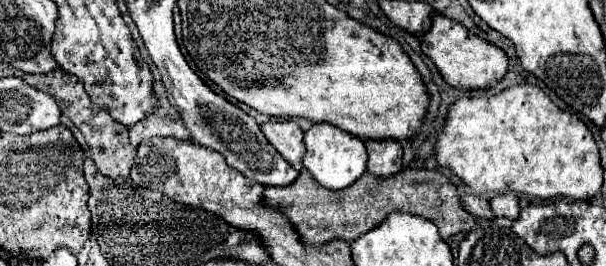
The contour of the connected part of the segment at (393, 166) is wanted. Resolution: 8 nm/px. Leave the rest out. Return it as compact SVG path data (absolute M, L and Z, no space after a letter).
M368 140L368 172L374 176L394 176L404 168L402 144L396 140Z

